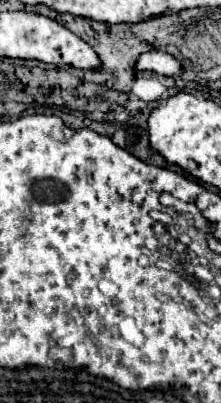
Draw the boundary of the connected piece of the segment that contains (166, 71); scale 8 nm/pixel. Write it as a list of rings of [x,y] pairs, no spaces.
[[[150,50],[138,58],[136,70],[152,70],[162,76],[178,76],[182,70],[182,62],[160,50]]]

